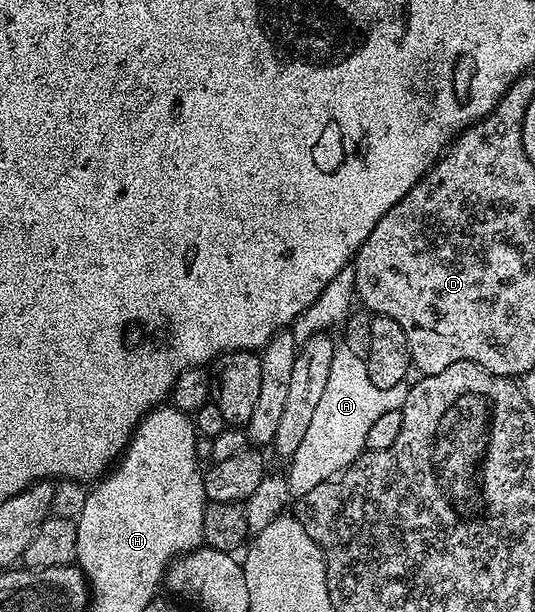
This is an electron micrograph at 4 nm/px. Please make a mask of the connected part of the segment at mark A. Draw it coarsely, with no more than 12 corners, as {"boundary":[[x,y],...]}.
{"boundary":[[338,346],[323,397],[287,463],[311,493],[365,451],[371,424],[410,384],[379,389]]}

